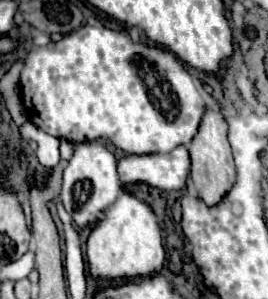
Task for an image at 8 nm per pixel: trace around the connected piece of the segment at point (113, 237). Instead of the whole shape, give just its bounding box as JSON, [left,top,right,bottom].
[86,191,164,279]

